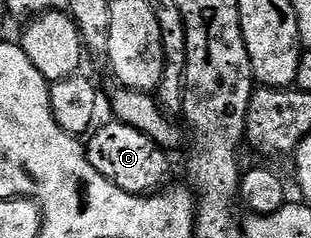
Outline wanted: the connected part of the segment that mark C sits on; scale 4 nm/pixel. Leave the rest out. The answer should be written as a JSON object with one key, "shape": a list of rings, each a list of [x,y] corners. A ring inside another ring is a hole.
{"shape":[[[109,122],[103,127],[95,126],[85,140],[86,157],[92,169],[96,169],[100,177],[112,181],[112,185],[124,189],[124,193],[149,195],[157,192],[170,175],[170,159],[166,156],[169,154],[156,141],[140,133],[140,129],[132,129],[127,123]]]}

